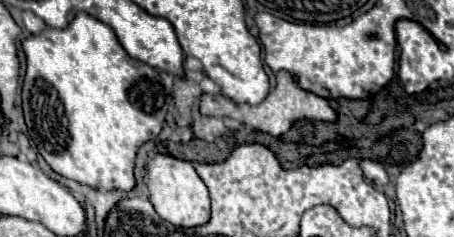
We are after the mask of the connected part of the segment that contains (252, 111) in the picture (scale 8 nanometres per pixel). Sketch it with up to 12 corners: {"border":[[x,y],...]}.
{"border":[[288,71],[258,105],[202,95],[200,113],[232,117],[274,137],[298,119],[336,121],[324,97]]}

